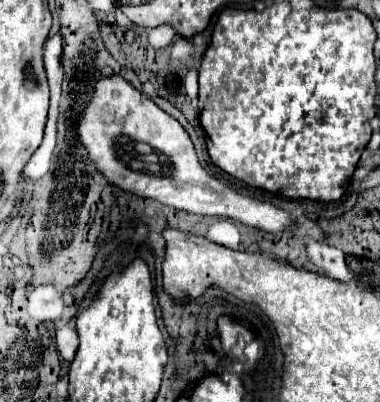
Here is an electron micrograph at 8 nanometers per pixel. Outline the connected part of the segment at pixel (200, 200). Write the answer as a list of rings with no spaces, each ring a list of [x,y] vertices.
[[[119,75],[97,81],[95,95],[81,109],[81,119],[77,119],[77,133],[89,159],[97,165],[97,171],[123,191],[195,215],[231,217],[269,233],[279,233],[293,223],[289,213],[273,203],[239,195],[211,177],[199,165],[195,147],[179,121],[159,109],[149,97],[141,95]]]

